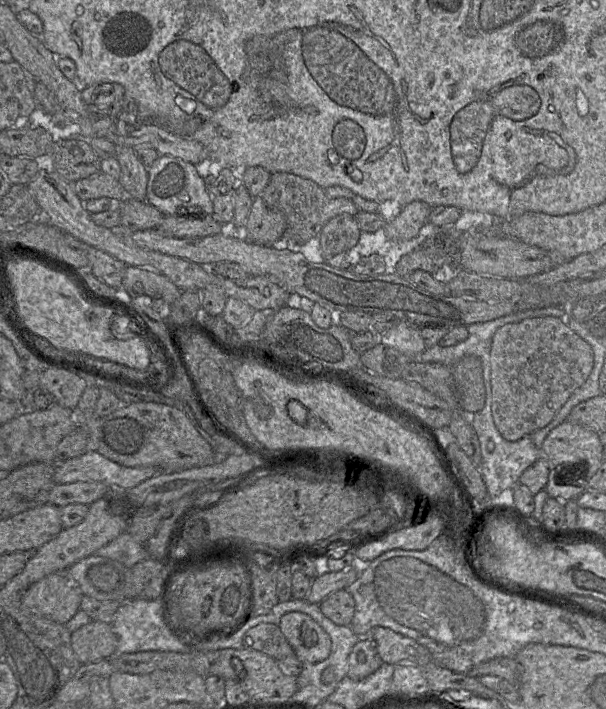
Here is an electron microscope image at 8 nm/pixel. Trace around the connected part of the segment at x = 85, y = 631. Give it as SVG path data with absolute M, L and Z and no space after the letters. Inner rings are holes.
M91 621L71 633L71 647L81 664L90 664L113 658L117 637L111 624Z

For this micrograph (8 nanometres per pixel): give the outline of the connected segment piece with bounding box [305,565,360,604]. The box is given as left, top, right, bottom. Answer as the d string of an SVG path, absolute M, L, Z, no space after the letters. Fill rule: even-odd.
M360 566L344 568L337 572L327 572L312 579L311 587L305 600L312 604L320 604L330 594L347 588L354 583L360 574Z

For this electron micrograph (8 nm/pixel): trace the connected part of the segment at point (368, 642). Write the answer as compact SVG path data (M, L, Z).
M362 637L348 657L347 676L359 681L374 673L384 662L377 651L377 643L370 637Z

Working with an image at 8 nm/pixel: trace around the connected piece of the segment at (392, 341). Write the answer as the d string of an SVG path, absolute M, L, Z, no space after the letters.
M400 322L380 337L380 344L394 348L410 359L419 356L426 347L420 336L420 329Z

